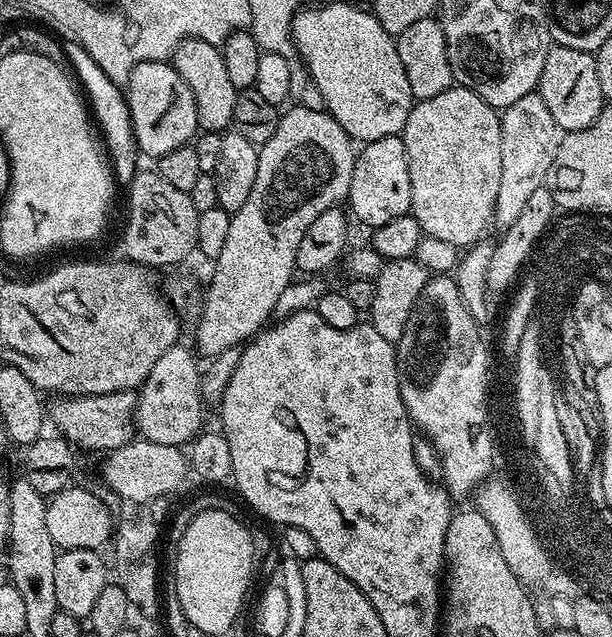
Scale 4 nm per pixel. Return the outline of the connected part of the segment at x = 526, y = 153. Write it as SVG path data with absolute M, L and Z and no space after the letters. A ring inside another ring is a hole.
M537 92L521 97L515 104L504 108L501 115L499 188L494 211L494 224L499 225L498 228L511 226L527 205L528 198L544 186L561 144L561 136L560 127L555 125L554 117Z

